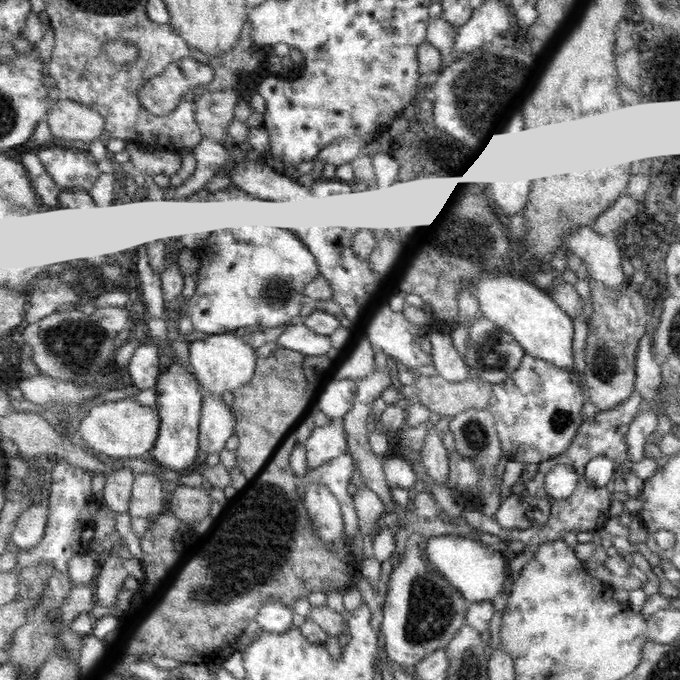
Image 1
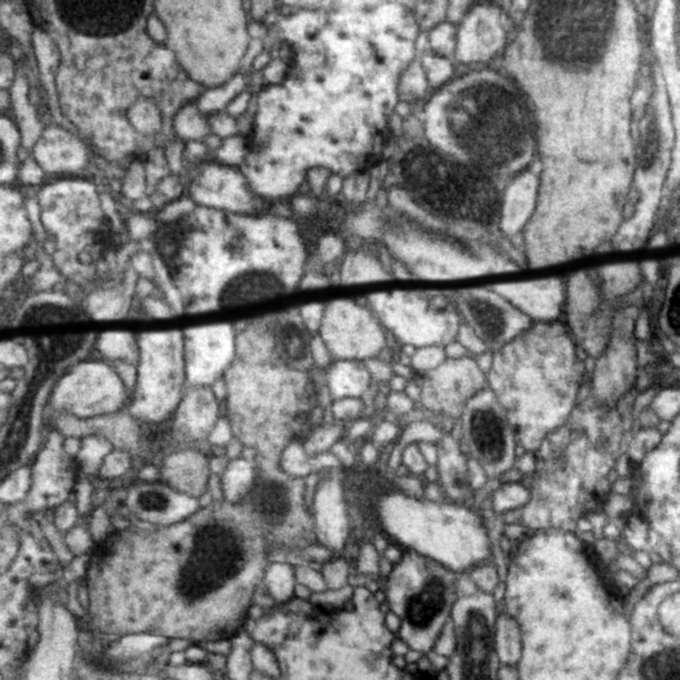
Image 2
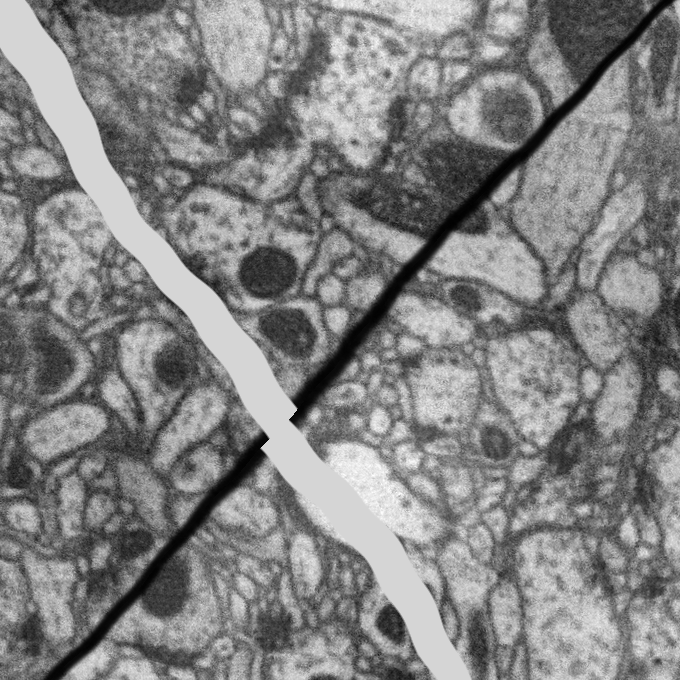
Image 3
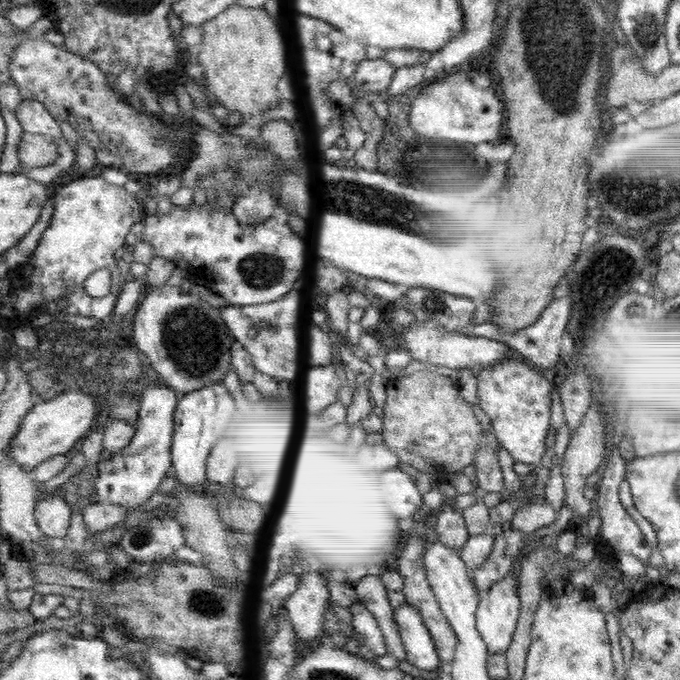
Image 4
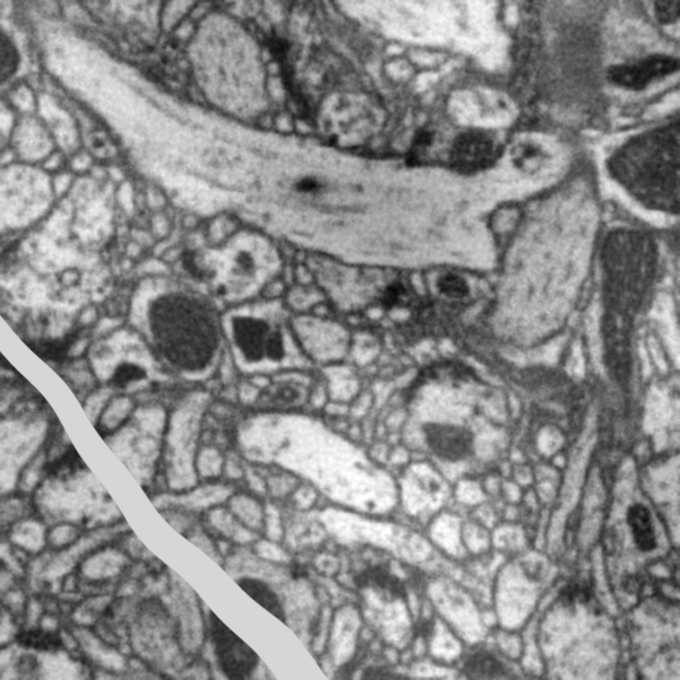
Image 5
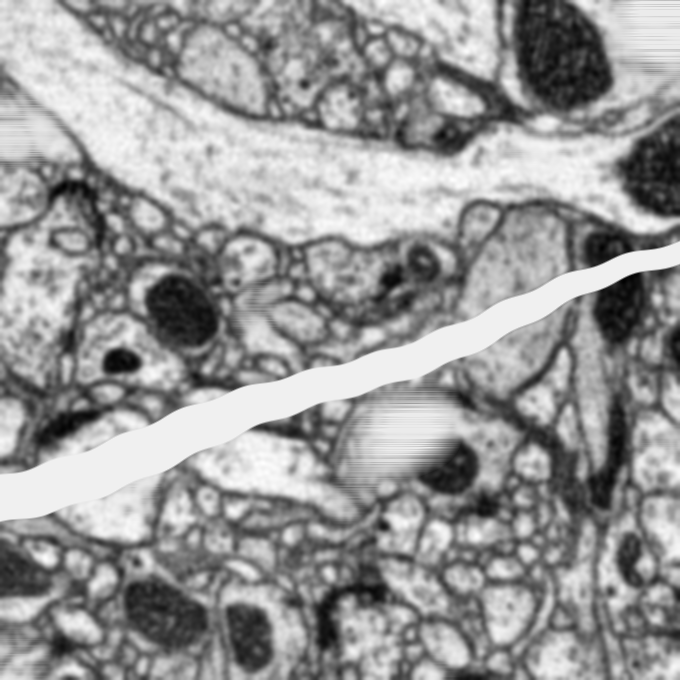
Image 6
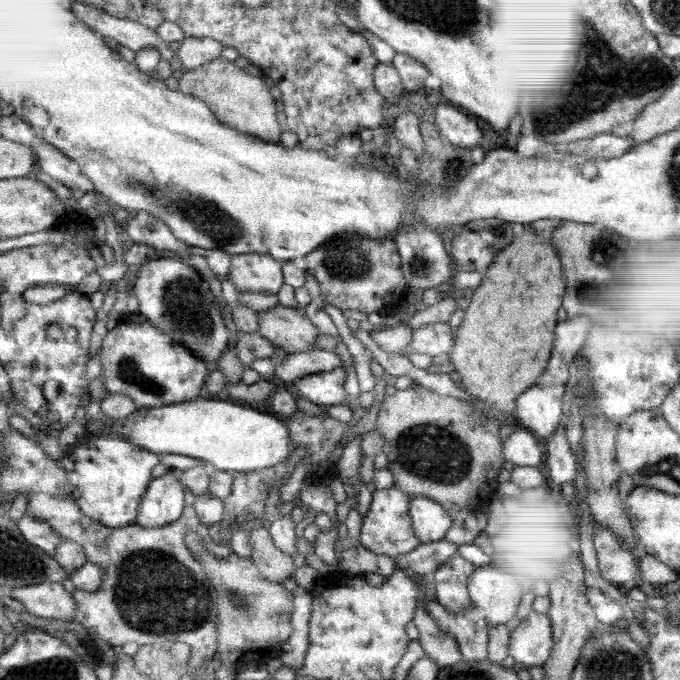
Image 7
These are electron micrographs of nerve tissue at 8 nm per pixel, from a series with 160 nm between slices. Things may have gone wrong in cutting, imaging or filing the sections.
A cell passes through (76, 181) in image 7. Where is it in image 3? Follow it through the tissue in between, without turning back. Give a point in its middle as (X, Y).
(1, 123)

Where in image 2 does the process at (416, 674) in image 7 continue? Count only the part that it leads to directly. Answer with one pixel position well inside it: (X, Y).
(421, 592)

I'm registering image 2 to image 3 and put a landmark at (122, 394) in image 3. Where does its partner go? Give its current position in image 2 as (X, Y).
(126, 360)

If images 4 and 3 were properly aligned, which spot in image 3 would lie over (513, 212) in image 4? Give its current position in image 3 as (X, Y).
(526, 192)

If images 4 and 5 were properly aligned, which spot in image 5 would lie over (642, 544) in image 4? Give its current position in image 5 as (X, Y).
(657, 535)

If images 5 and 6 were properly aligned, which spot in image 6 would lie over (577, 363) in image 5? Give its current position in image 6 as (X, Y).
(566, 389)

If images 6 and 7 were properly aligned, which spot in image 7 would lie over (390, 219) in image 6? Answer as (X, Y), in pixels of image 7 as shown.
(397, 239)

